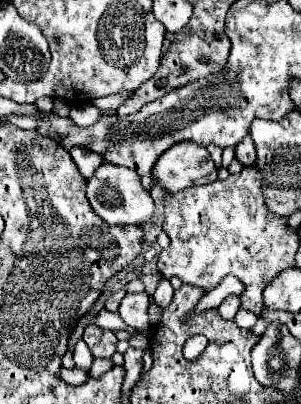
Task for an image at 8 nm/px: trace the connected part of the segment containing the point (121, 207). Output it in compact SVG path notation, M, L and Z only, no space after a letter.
M104 162L96 172L86 178L86 198L92 210L108 224L146 224L154 212L152 196L142 188L138 174L124 166Z

